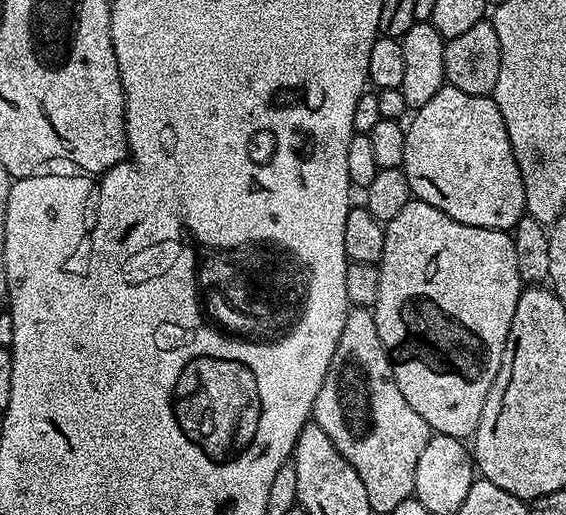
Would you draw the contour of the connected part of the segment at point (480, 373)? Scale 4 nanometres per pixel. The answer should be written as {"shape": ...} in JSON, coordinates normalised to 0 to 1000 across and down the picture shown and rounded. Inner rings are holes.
{"shape":[[[724,386],[712,402],[712,410],[705,410],[698,425],[686,429],[678,447],[677,487],[666,524],[670,581],[655,594],[655,606],[663,619],[670,658],[677,666],[680,683],[687,687],[689,709],[694,711],[694,740],[705,751],[705,759],[712,759],[712,775],[726,783],[726,798],[740,804],[767,843],[781,841],[792,849],[816,852],[834,850],[846,829],[846,814],[853,806],[853,783],[867,759],[867,744],[875,744],[875,728],[889,697],[896,650],[903,643],[903,619],[910,619],[910,596],[917,588],[917,573],[924,559],[917,534],[917,511],[910,511],[910,472],[894,447],[855,445],[853,441],[832,441],[825,433],[811,433],[783,417],[783,410],[735,386]]]}

